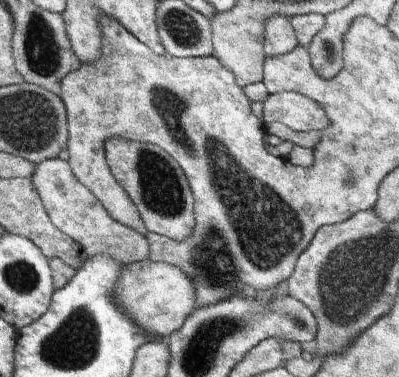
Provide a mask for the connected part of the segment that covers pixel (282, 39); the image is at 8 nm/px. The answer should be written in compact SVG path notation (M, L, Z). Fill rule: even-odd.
M272 16L270 20L264 22L263 50L265 58L284 56L297 48L296 34L288 20L289 18L284 18L284 16Z

